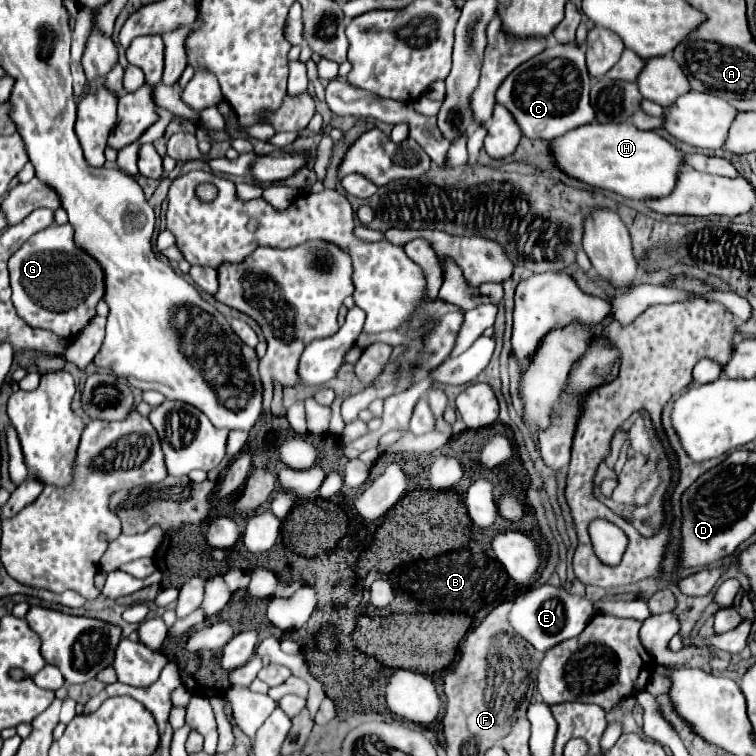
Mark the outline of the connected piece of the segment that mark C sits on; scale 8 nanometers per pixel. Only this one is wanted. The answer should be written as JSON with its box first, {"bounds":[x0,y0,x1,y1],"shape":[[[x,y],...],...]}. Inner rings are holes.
{"bounds":[498,44,592,140],"shape":[[[550,44],[538,56],[530,58],[522,66],[518,66],[498,88],[498,104],[510,108],[514,118],[518,120],[522,134],[528,138],[546,138],[554,140],[574,130],[586,122],[592,122],[592,106],[590,106],[590,74],[586,66],[586,48],[580,44]]]}

